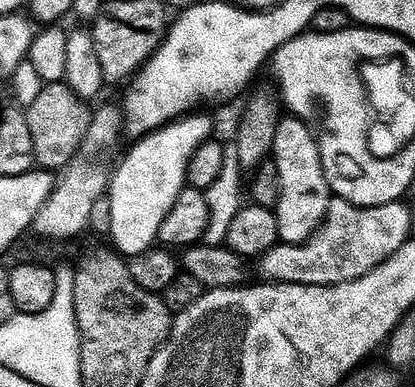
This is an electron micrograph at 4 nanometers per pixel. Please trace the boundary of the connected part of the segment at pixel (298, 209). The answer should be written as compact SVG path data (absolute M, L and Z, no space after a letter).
M285 117L279 122L274 139L272 158L278 171L279 199L275 208L278 233L280 240L289 244L303 243L311 238L323 224L324 217L328 213L328 205L331 204L333 194L328 184L322 165L321 148L316 134L311 133L304 120L296 117Z

